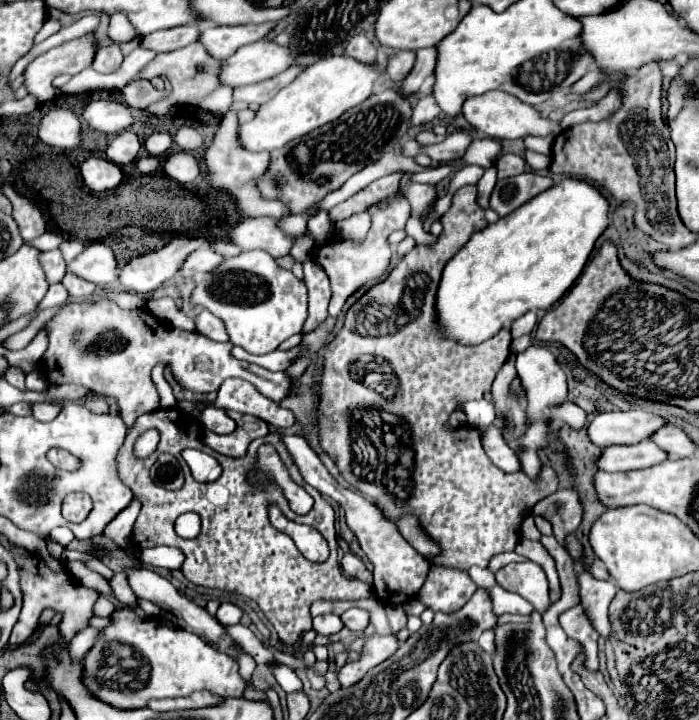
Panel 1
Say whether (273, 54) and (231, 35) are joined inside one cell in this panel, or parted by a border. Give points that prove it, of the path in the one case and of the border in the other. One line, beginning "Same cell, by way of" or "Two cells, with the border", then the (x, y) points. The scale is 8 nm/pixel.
Two cells, with the border (220, 60), (234, 54), (242, 46), (268, 37)

